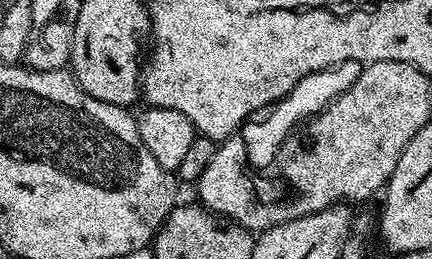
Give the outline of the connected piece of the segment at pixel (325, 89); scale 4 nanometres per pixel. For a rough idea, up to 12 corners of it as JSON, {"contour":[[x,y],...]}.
{"contour":[[346,60],[304,77],[251,113],[238,137],[249,165],[270,167],[287,138],[361,75]]}

